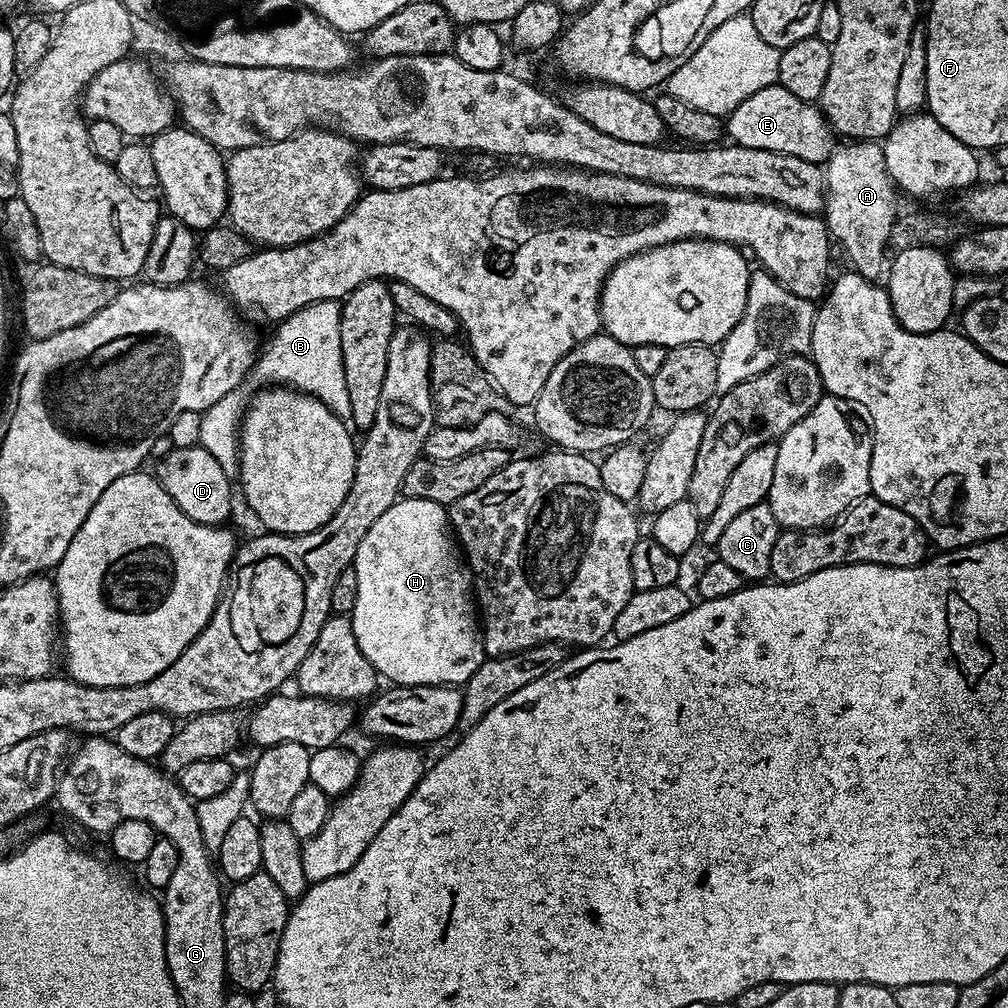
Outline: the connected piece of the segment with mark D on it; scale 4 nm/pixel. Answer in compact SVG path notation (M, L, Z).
M173 448L165 457L157 459L154 466L154 475L159 480L160 485L166 490L166 494L170 494L170 498L178 506L178 510L182 510L182 514L186 514L186 518L190 518L199 524L215 524L223 525L224 520L232 512L232 488L228 485L229 475L224 473L222 468L218 466L218 462L211 456L205 448Z

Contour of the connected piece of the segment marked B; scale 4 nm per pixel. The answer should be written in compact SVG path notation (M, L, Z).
M323 300L314 302L292 316L275 325L276 333L268 340L268 345L260 352L260 361L256 364L252 376L260 386L287 386L298 392L305 392L320 400L327 408L341 418L351 414L349 391L346 390L346 379L343 373L341 339L339 338L341 301Z

